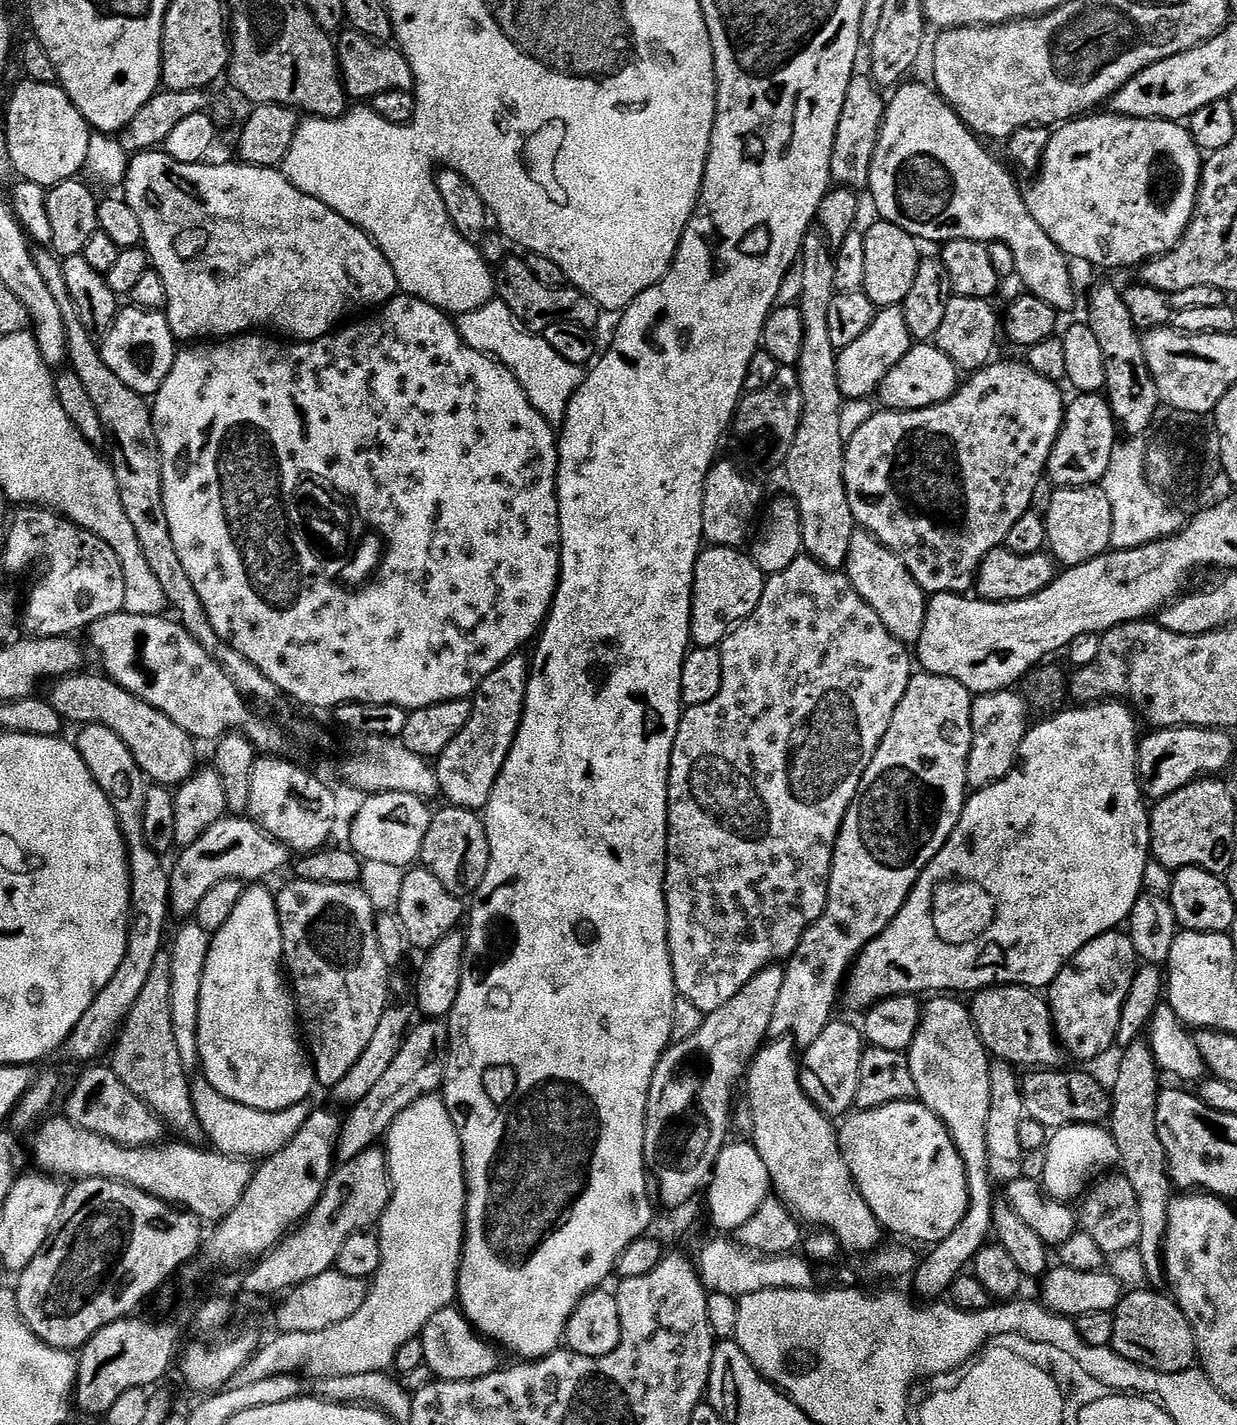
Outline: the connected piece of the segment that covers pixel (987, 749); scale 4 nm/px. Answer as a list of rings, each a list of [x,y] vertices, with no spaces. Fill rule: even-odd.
[[[1016,690],[982,692],[970,704],[972,713],[972,749],[968,755],[968,782],[979,790],[996,783],[1007,776],[1017,763],[1020,754],[1020,741],[1030,727],[1030,709],[1024,697]],[[1016,712],[1016,716],[1012,716]],[[992,732],[1004,732],[1004,736],[992,738]]]

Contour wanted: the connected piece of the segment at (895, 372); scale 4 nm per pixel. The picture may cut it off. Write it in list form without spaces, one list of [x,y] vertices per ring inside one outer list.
[[[916,342],[896,365],[884,372],[878,395],[885,409],[894,412],[913,412],[919,408],[929,408],[941,404],[953,396],[958,387],[956,363],[932,342]]]

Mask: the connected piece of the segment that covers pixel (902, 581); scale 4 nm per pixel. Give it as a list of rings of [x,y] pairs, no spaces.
[[[860,530],[853,531],[848,547],[846,575],[854,590],[858,590],[861,598],[872,607],[874,614],[882,618],[886,630],[890,630],[890,634],[904,645],[912,646],[922,634],[928,600],[926,592],[912,577],[901,557],[896,557],[891,551],[896,553],[876,538],[870,538],[868,533]]]

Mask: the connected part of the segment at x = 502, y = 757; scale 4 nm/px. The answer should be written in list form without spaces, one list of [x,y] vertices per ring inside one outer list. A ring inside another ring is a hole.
[[[517,654],[515,656],[510,657],[506,662],[502,662],[497,666],[492,673],[490,673],[484,681],[481,682],[480,687],[476,689],[474,693],[474,699],[471,701],[472,706],[472,716],[466,722],[466,726],[463,728],[458,735],[456,735],[452,741],[450,742],[450,746],[446,746],[446,750],[440,753],[439,756],[435,757],[434,767],[436,769],[436,777],[438,778],[438,782],[440,783],[440,796],[443,799],[448,799],[450,803],[457,804],[460,808],[472,808],[468,810],[484,810],[487,809],[488,799],[490,798],[490,794],[494,790],[494,786],[496,785],[496,779],[500,776],[500,771],[502,770],[502,766],[506,762],[506,758],[510,754],[510,750],[512,749],[512,743],[516,741],[516,732],[520,729],[520,720],[524,717],[524,695],[526,694],[526,690],[528,689],[528,673],[530,671],[530,664],[527,659],[523,660],[523,655]]]

